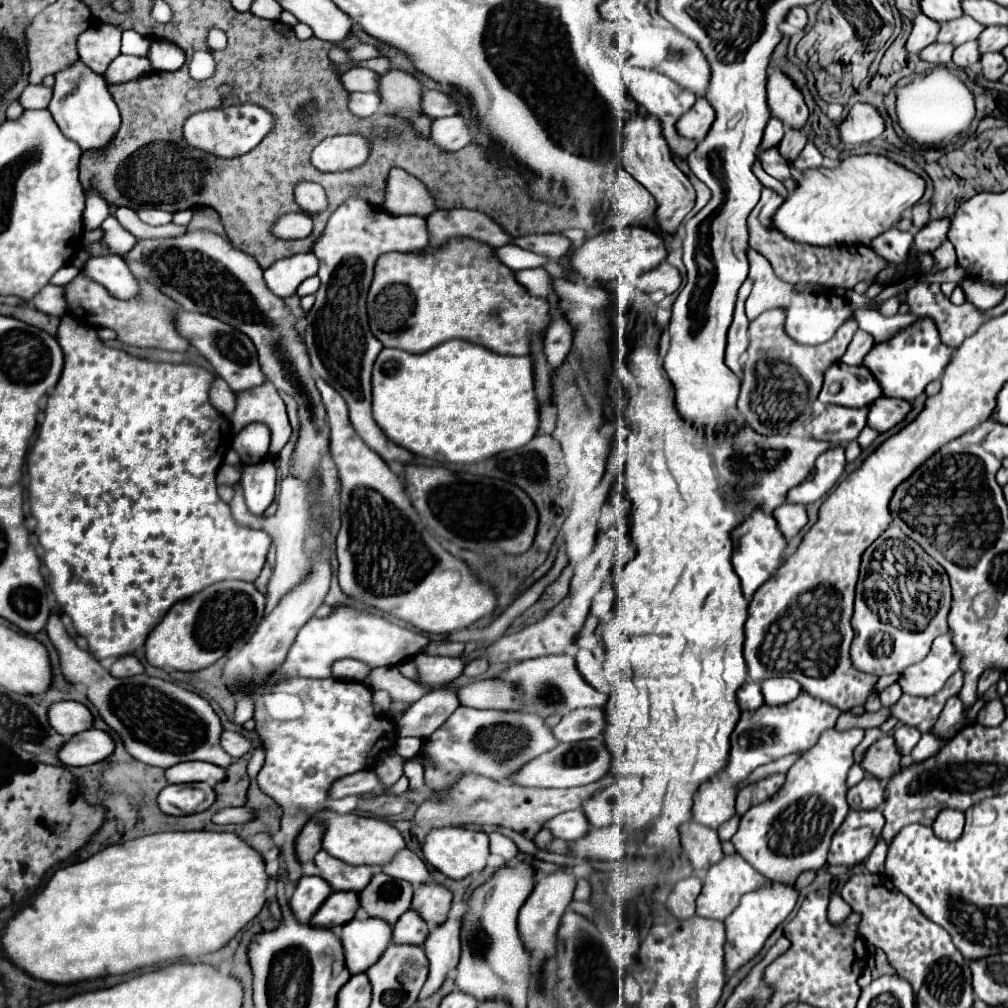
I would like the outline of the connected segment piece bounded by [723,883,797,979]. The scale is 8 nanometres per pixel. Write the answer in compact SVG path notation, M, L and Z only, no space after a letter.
M769 883L761 887L755 893L747 893L741 897L739 907L725 919L725 979L729 979L739 967L749 963L753 957L759 955L769 935L775 931L775 927L787 919L787 915L793 911L797 903L797 891L793 885L783 883Z

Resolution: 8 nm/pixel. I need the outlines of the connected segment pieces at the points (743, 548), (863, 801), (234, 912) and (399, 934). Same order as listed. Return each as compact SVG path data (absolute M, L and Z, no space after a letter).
M755 509L751 513L749 519L745 519L743 523L739 523L733 531L731 531L731 539L733 539L733 555L731 555L731 565L733 571L737 573L737 577L741 579L741 589L745 599L751 599L753 593L769 579L769 575L779 567L781 563L781 555L783 549L787 547L787 539L783 537L773 513L767 513L763 509Z
M867 775L861 783L849 789L849 805L851 809L877 809L885 801L885 787L873 775Z
M167 831L167 833L155 833L155 835L145 835L133 841L125 841L121 845L111 845L105 847L103 851L91 855L85 861L67 865L63 869L57 869L55 875L45 883L43 891L23 909L19 909L3 927L1 933L1 945L3 945L3 955L17 965L21 971L29 973L29 977L49 981L55 985L75 985L79 981L95 979L95 977L105 977L105 975L119 975L119 973L129 973L139 967L147 967L153 963L169 961L169 959L181 959L181 957L199 957L207 955L213 951L219 951L235 937L235 933L245 927L251 919L257 917L265 903L265 889L269 877L265 875L265 863L261 863L261 857L257 851L253 851L243 839L239 839L235 833L211 833L211 831Z
M409 909L393 927L393 941L395 943L417 943L423 945L427 939L427 923L417 915L417 911Z

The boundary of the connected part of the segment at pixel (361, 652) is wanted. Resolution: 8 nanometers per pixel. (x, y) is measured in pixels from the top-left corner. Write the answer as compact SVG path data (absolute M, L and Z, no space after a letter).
M337 605L333 607L333 613L325 619L309 619L309 623L305 623L301 627L301 631L297 633L297 639L293 643L293 647L289 649L289 655L285 659L285 663L281 665L281 669L273 675L273 679L281 679L281 677L293 677L293 675L301 675L301 677L329 677L331 675L331 665L339 659L357 659L363 661L371 667L393 667L399 665L403 661L409 661L417 655L419 649L423 649L429 643L429 637L425 637L423 633L415 633L411 629L393 625L391 621L365 613L365 611L357 611L353 607L345 607L345 605Z

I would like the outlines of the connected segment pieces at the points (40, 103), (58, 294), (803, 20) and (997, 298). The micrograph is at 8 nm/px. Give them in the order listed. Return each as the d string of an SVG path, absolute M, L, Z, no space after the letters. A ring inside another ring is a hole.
M45 85L25 87L25 91L19 97L19 103L21 103L21 107L25 111L29 111L29 109L45 109L49 105L51 95L53 95L53 91L47 89Z
M47 285L45 289L41 289L33 301L31 301L39 311L49 313L49 315L57 315L61 317L65 313L65 299L63 299L63 289L55 287L55 285Z
M793 7L791 11L789 11L789 15L787 15L787 21L791 23L791 25L795 25L795 27L799 27L799 29L803 29L805 25L807 25L807 11L805 11L805 7Z
M963 279L959 285L965 293L965 299L975 305L979 311L987 311L999 305L1005 297L1003 287L989 287L987 283L977 283L977 279Z

